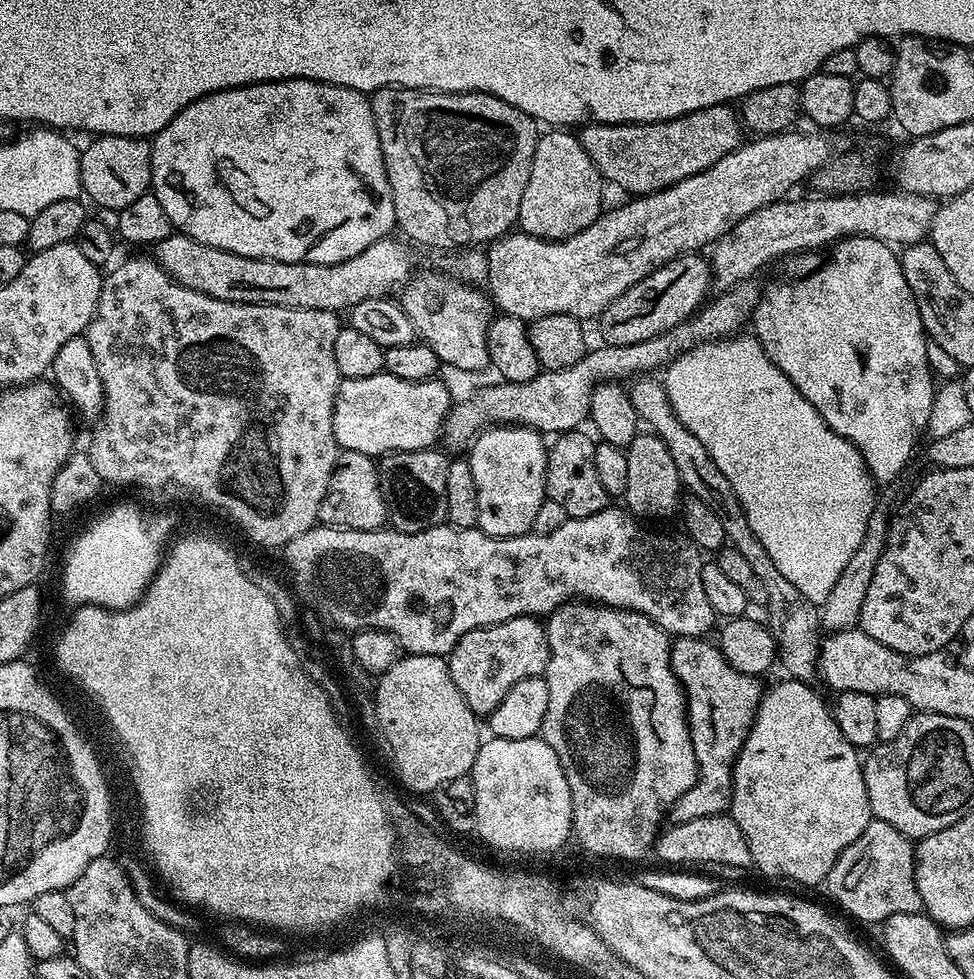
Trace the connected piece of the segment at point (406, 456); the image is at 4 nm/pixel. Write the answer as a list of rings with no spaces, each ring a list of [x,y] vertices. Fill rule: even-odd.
[[[432,448],[413,452],[389,452],[378,460],[380,485],[388,511],[387,523],[395,531],[414,534],[447,521],[446,470],[449,457]]]

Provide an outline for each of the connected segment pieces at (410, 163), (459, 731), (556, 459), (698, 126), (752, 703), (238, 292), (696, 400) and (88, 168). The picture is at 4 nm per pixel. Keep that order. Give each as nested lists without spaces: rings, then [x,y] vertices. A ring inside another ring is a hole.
[[[386,87],[371,93],[370,99],[386,178],[394,198],[396,228],[404,231],[403,235],[413,245],[464,250],[469,246],[491,245],[513,231],[520,219],[522,193],[526,182],[530,182],[536,143],[542,135],[537,121],[518,106],[510,106],[510,102],[485,92],[425,92],[423,88]]]
[[[404,654],[398,662],[394,662],[394,666],[390,666],[390,670],[379,673],[374,684],[375,716],[376,724],[392,751],[396,772],[410,791],[431,794],[438,786],[442,786],[442,782],[450,782],[450,778],[462,778],[471,773],[482,743],[482,724],[470,706],[466,706],[462,690],[454,686],[454,678],[450,678],[445,657]]]
[[[584,430],[562,432],[553,439],[556,440],[553,444],[551,441],[548,448],[544,487],[547,499],[559,502],[573,520],[590,518],[590,514],[598,514],[598,510],[607,508],[610,504],[609,494],[602,490],[602,482],[598,482],[598,473],[594,471],[594,450],[597,441],[589,436]]]
[[[715,104],[657,124],[586,124],[579,129],[578,139],[586,154],[590,154],[590,162],[594,162],[601,177],[609,185],[617,184],[618,187],[632,192],[628,194],[633,197],[646,196],[649,192],[660,192],[664,188],[669,188],[671,184],[682,182],[682,178],[690,178],[714,166],[718,158],[726,158],[726,154],[740,147],[740,117],[730,109],[728,104]]]
[[[678,636],[671,641],[672,653],[670,662],[678,679],[680,687],[684,689],[686,701],[686,719],[690,738],[694,746],[694,758],[698,762],[698,778],[682,798],[673,804],[670,809],[672,824],[690,822],[694,818],[710,818],[711,816],[725,815],[732,806],[732,768],[736,765],[738,754],[748,737],[748,731],[752,729],[752,723],[756,718],[756,711],[760,706],[762,695],[761,681],[750,674],[742,674],[734,670],[715,643],[711,639],[698,636]]]
[[[173,234],[155,243],[154,259],[163,266],[170,279],[190,290],[210,294],[210,298],[239,304],[273,304],[306,310],[330,310],[340,314],[352,309],[358,302],[366,302],[366,298],[391,297],[412,278],[414,269],[412,256],[408,253],[409,245],[403,239],[392,239],[374,242],[366,246],[362,254],[354,254],[354,258],[346,262],[305,264],[246,258],[230,250],[206,246],[206,242],[198,242],[183,234]]]
[[[737,334],[723,340],[708,340],[704,344],[699,344],[694,350],[684,352],[668,365],[663,373],[662,383],[670,398],[670,406],[674,406],[674,414],[678,414],[682,426],[686,426],[686,430],[690,430],[690,434],[694,434],[694,438],[698,438],[698,442],[702,442],[702,446],[710,450],[710,458],[714,458],[718,470],[722,470],[722,474],[730,478],[730,486],[734,494],[738,494],[738,502],[746,514],[746,522],[750,522],[750,530],[754,530],[758,542],[762,542],[766,554],[770,554],[774,566],[778,566],[782,578],[789,580],[802,594],[806,594],[806,598],[810,598],[812,604],[822,606],[826,598],[830,598],[830,590],[834,590],[834,582],[838,582],[838,574],[846,570],[846,562],[850,562],[854,550],[862,546],[862,538],[868,529],[870,514],[878,504],[877,485],[872,475],[868,473],[868,467],[860,451],[849,440],[830,430],[830,426],[826,426],[822,414],[818,414],[818,410],[814,410],[814,406],[810,406],[808,399],[796,389],[794,382],[790,382],[790,378],[786,378],[786,374],[782,374],[782,370],[774,366],[774,362],[770,362],[766,350],[755,335],[744,335]]]
[[[96,136],[93,144],[80,154],[80,187],[100,208],[119,210],[137,201],[152,187],[152,146],[139,136]]]

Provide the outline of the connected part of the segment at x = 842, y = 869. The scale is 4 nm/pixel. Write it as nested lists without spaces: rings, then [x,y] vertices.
[[[875,818],[868,821],[866,830],[834,862],[826,881],[826,889],[840,903],[844,912],[849,912],[856,920],[865,920],[868,924],[879,925],[889,920],[894,914],[910,914],[921,911],[924,907],[922,898],[916,889],[916,849],[913,841],[903,836],[890,822],[882,822]]]

